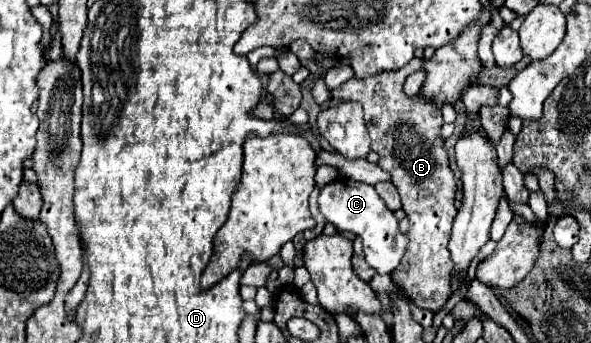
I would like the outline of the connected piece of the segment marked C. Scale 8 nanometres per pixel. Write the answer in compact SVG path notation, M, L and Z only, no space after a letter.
M337 179L327 183L319 193L319 211L323 217L335 225L337 231L351 231L363 239L365 261L377 271L389 275L401 261L407 245L407 237L399 231L395 215L377 195L373 185L357 183L353 179Z

